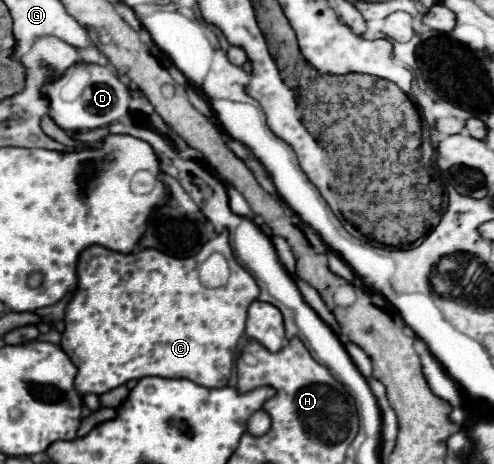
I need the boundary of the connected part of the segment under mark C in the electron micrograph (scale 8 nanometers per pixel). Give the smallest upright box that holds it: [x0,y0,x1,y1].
[62,230,260,396]

